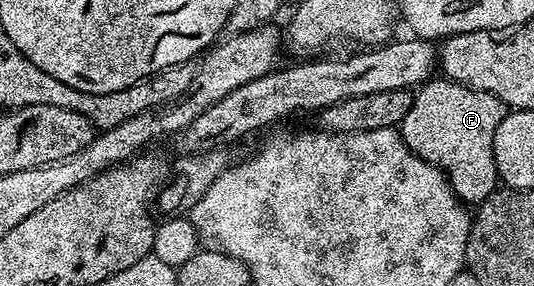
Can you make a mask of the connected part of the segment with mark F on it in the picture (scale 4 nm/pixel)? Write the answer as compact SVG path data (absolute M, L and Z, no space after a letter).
M430 79L413 93L411 111L403 115L399 126L401 138L409 150L419 159L437 165L445 172L449 182L457 190L460 201L476 207L487 200L499 188L499 178L495 167L495 130L503 123L507 112L506 105L495 95L482 89L472 89L448 79Z

